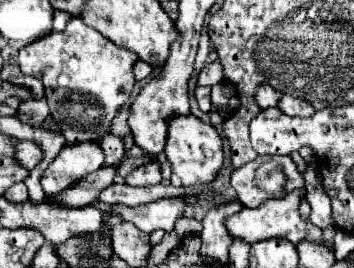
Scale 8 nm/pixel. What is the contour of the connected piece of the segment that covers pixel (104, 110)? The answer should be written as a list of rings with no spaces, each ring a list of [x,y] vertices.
[[[71,17],[63,31],[53,31],[19,53],[19,67],[25,75],[43,81],[51,123],[65,135],[67,143],[95,141],[109,133],[117,109],[129,99],[135,77],[133,63],[137,55],[113,45],[99,31],[91,29],[81,17]]]

